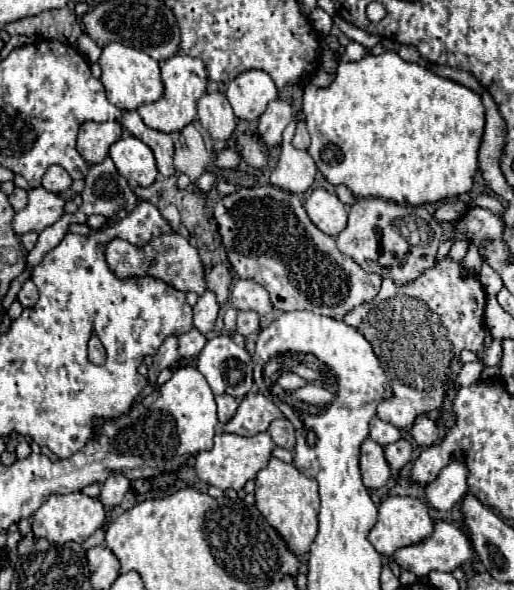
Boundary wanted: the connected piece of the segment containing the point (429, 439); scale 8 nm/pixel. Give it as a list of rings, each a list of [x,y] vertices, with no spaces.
[[[419,417],[419,419],[417,419],[417,423],[415,423],[413,429],[411,429],[411,435],[413,435],[413,439],[415,439],[419,445],[423,445],[423,447],[431,447],[431,445],[439,443],[437,425],[435,425],[435,421],[431,421],[431,419],[427,419],[427,417]]]

